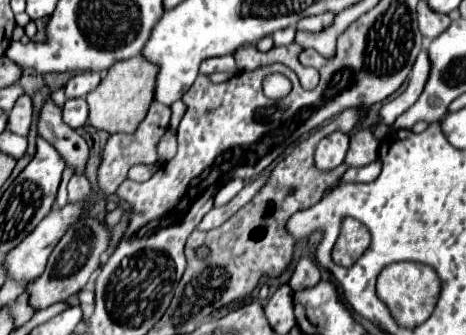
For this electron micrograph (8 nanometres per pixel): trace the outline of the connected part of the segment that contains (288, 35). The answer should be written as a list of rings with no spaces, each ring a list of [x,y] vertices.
[[[286,27],[284,31],[278,31],[278,35],[274,35],[274,47],[290,45],[294,41],[294,35],[296,35],[296,27]]]

